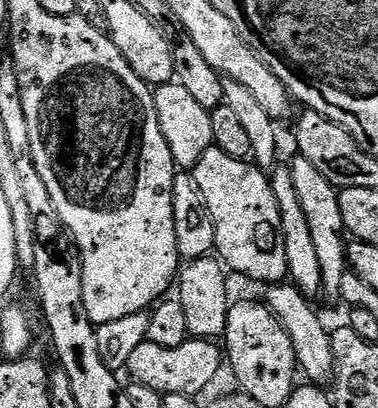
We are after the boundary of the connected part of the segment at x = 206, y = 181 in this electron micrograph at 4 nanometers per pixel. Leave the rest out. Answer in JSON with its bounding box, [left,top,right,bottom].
[192,148,288,282]

